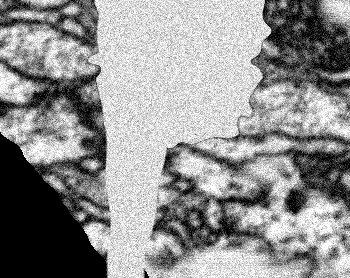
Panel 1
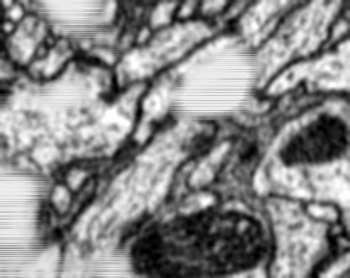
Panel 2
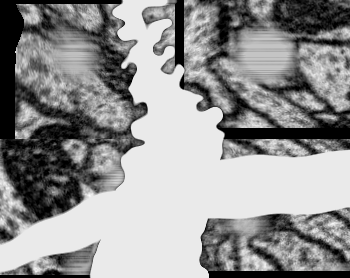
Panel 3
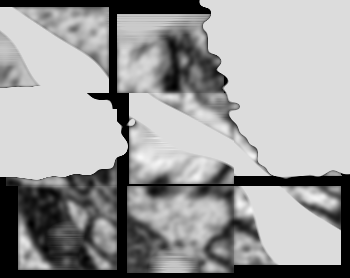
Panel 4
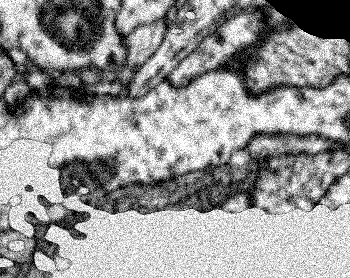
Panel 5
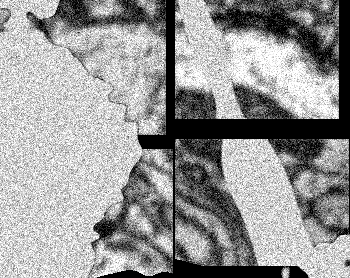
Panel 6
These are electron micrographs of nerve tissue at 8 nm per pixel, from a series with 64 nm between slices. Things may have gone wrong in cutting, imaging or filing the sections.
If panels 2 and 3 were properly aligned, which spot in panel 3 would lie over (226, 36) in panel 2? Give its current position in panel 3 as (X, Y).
(292, 145)

